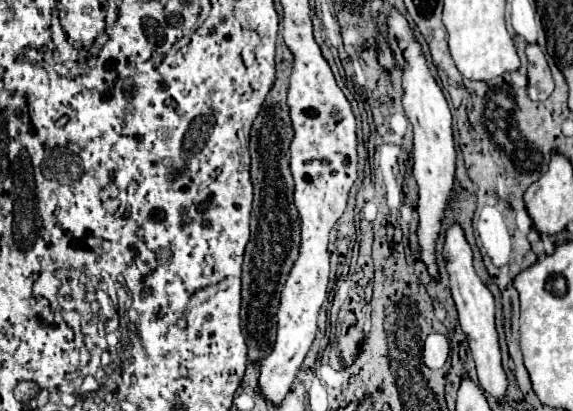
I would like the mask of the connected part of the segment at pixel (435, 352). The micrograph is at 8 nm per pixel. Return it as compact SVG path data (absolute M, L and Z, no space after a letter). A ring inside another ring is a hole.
M428 334L424 342L424 364L428 368L442 368L450 352L450 342L444 334Z

